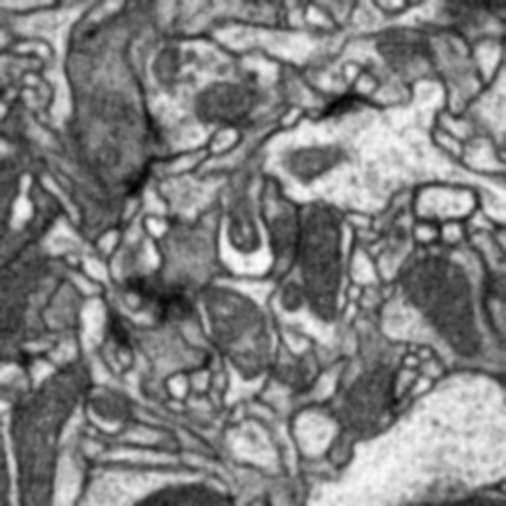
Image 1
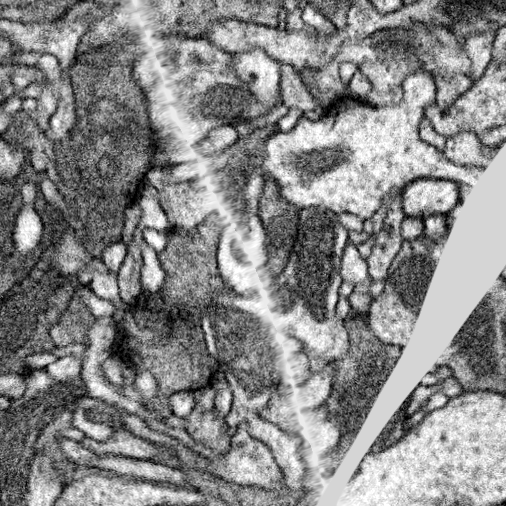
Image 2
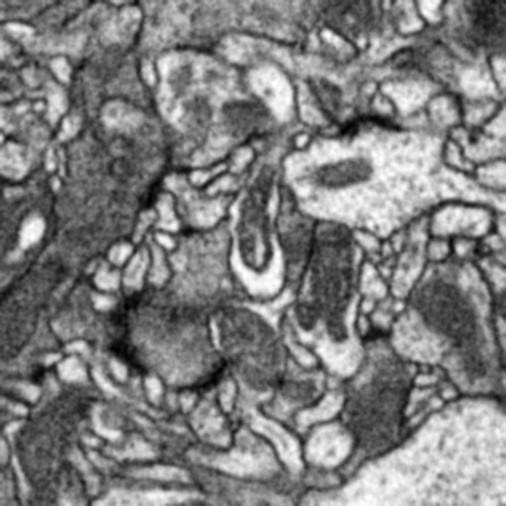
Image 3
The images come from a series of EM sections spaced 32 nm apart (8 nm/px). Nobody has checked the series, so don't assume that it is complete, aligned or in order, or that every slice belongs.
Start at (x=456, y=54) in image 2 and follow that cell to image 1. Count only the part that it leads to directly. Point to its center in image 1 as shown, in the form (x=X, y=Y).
(x=463, y=64)

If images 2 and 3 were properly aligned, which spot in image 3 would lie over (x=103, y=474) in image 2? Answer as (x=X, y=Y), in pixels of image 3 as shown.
(x=124, y=482)

